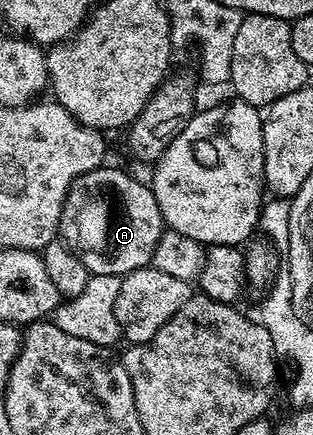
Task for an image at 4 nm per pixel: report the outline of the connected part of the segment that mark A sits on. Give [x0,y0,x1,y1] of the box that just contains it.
[58,167,166,278]

